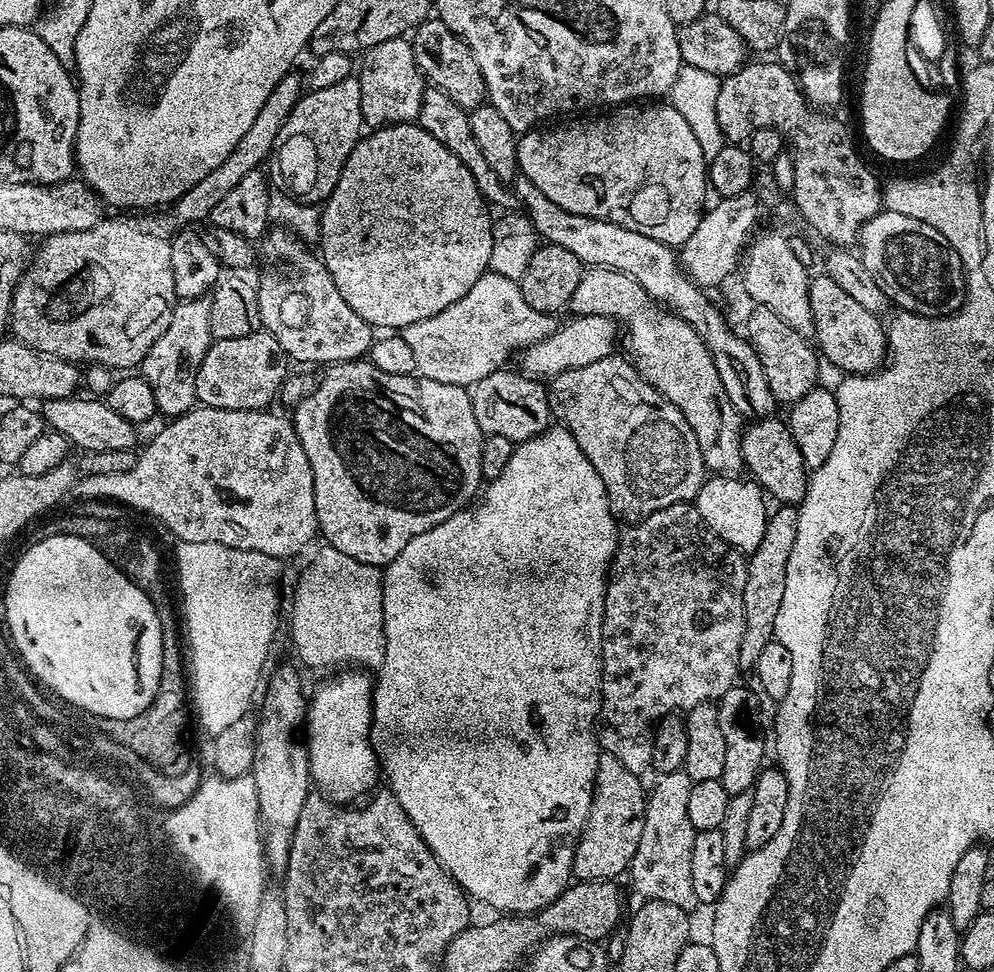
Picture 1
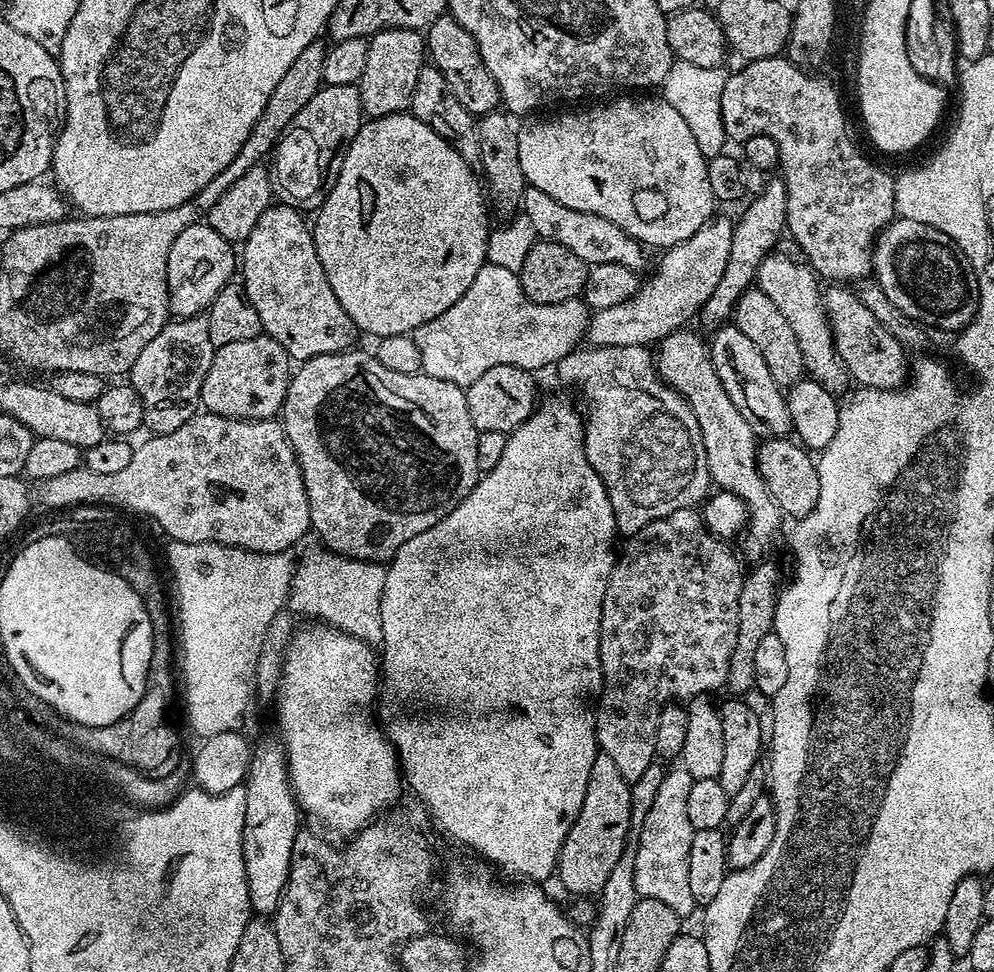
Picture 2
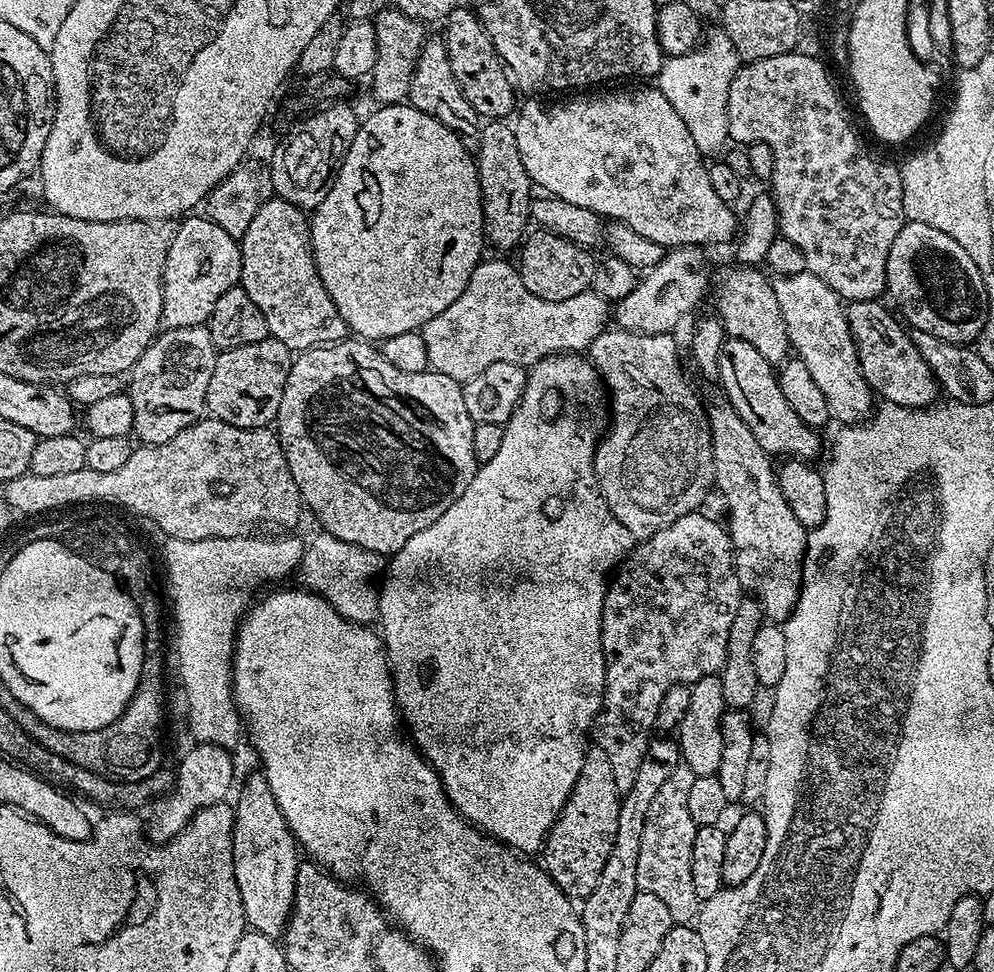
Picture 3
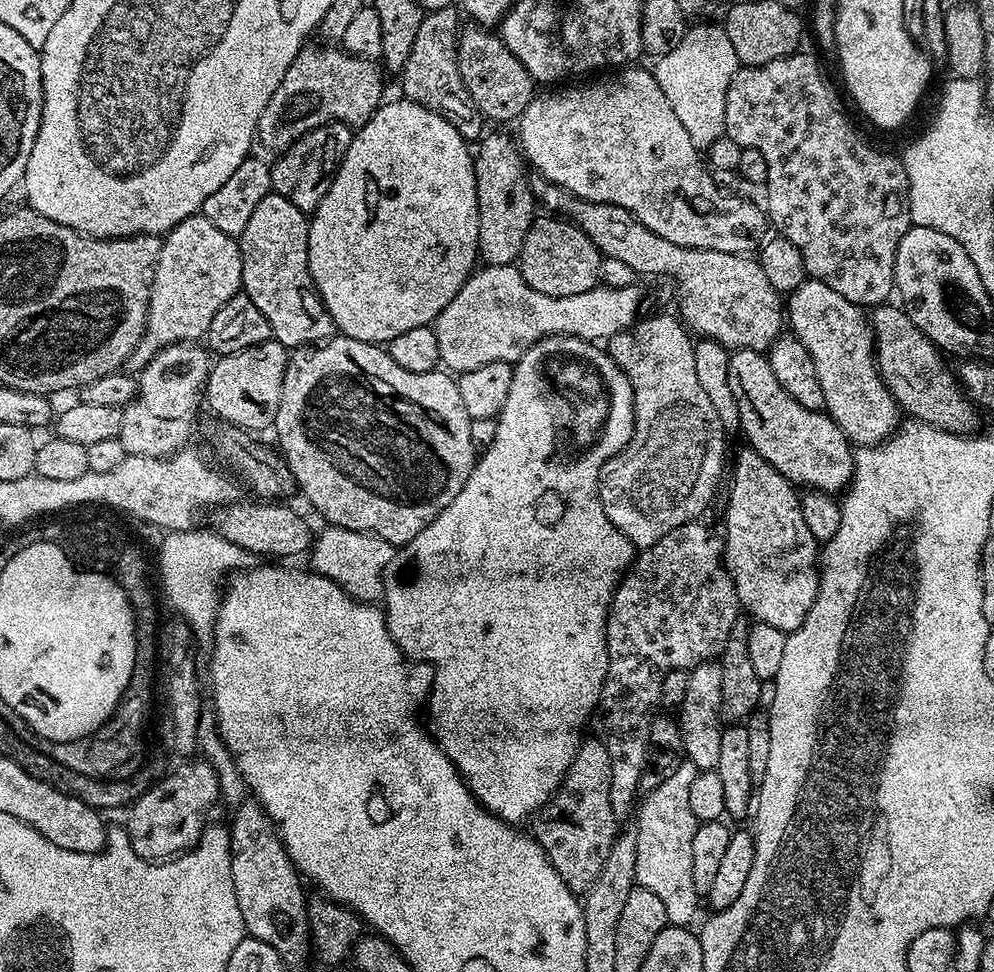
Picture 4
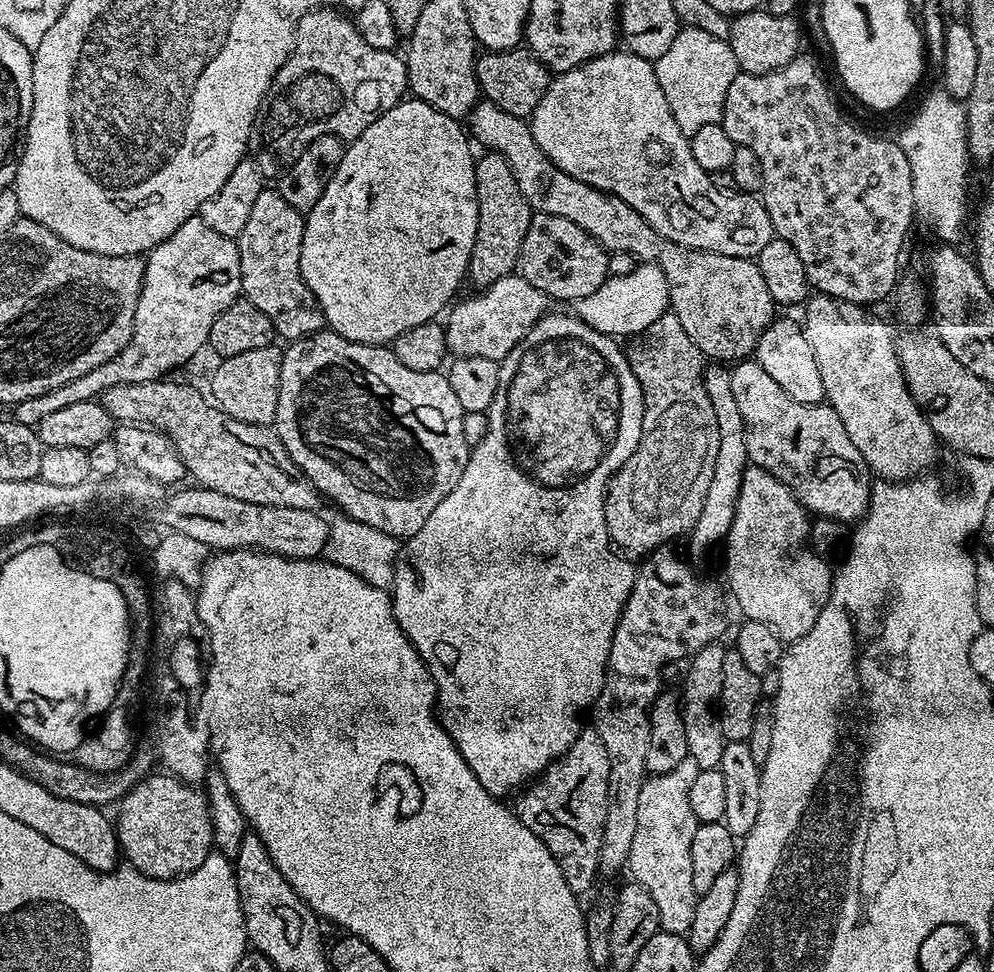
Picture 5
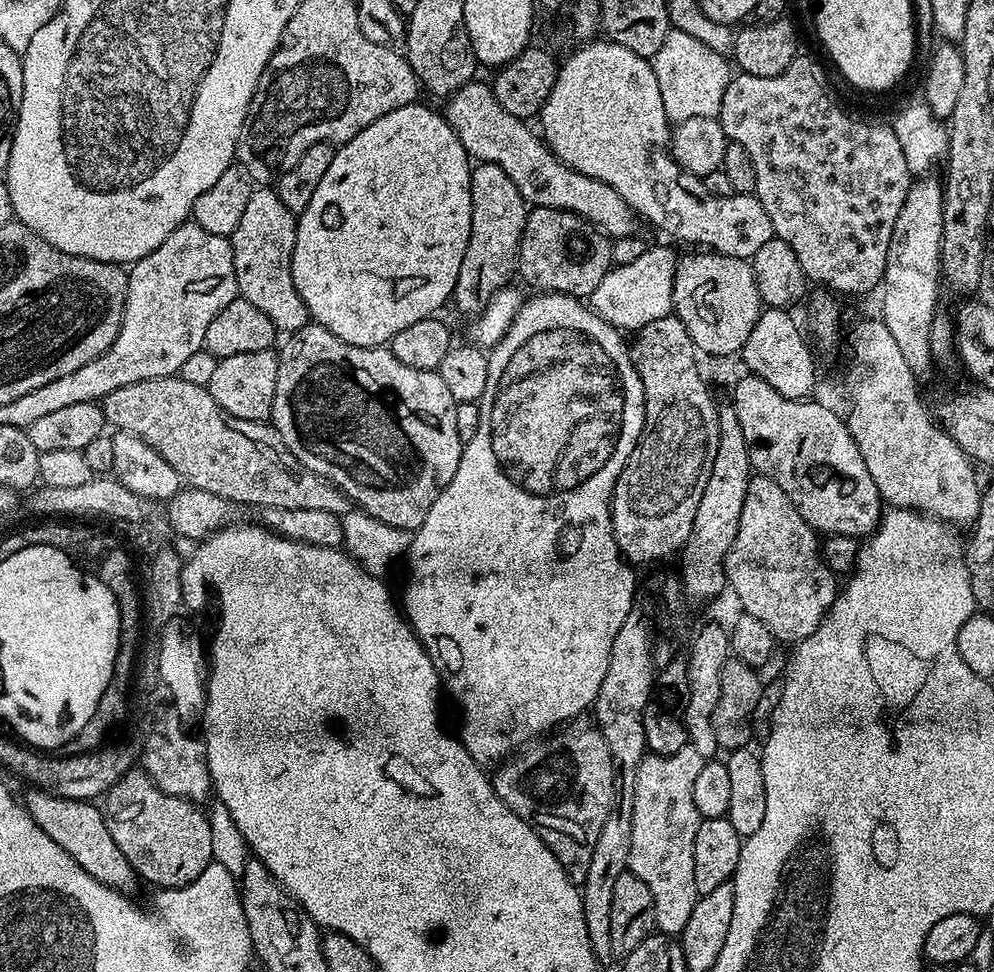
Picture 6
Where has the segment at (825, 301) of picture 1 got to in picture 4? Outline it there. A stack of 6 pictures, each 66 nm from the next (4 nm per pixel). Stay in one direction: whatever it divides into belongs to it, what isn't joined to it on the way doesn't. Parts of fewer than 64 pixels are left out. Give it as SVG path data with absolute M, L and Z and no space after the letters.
M885 302L871 313L870 323L874 337L876 366L885 386L905 413L913 421L930 424L947 432L972 434L977 431L977 405L969 399L957 373L947 364L945 353L932 343L909 318L903 307Z

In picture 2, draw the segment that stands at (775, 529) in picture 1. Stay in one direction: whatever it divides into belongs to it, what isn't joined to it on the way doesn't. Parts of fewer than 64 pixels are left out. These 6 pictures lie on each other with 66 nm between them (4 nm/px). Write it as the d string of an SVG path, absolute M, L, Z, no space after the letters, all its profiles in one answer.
M760 562L755 565L756 568L751 573L745 575L742 582L742 594L738 594L738 636L734 638L734 654L730 654L730 670L728 671L728 682L726 685L727 691L733 697L740 698L752 689L755 689L754 682L754 649L758 647L758 642L762 642L762 638L766 638L768 632L773 631L776 623L776 602L778 593L782 588L782 580L780 584L780 572L772 564L764 564Z

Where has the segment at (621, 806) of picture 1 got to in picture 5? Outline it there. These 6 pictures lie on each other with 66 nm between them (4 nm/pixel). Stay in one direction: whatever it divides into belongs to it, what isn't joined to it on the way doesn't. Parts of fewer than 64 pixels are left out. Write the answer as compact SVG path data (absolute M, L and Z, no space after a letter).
M584 730L563 756L547 765L542 775L529 783L515 797L515 800L517 799L516 804L514 803L516 817L542 841L546 850L550 850L550 854L556 859L566 878L566 886L570 886L570 890L577 894L590 891L592 883L598 880L609 786L610 758L606 754L606 746L602 746L602 738L595 730Z

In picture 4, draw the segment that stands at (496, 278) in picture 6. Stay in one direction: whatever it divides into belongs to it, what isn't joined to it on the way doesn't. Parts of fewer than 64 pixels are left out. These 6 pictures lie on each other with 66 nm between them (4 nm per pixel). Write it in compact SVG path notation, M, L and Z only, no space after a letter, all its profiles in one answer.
M506 133L481 135L479 144L480 149L474 152L478 194L478 256L485 265L515 265L520 259L522 242L526 242L526 234L538 212L538 201L532 195L530 172L520 144L513 137L511 140Z

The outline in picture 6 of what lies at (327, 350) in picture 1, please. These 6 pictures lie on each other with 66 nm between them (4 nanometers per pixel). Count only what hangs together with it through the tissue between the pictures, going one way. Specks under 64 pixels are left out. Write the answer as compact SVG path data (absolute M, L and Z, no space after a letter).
M257 187L250 194L250 202L246 202L246 211L242 214L241 221L232 231L232 253L234 254L234 274L236 275L237 293L246 302L258 306L270 322L274 322L277 333L291 334L297 332L302 326L310 323L310 317L306 310L306 302L302 302L302 294L292 281L292 255L294 254L294 242L296 241L297 217L286 206L282 206L282 198L271 187Z

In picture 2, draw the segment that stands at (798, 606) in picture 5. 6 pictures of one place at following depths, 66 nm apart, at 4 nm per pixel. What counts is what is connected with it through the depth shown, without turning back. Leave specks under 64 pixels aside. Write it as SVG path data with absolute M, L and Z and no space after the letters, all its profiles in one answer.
M681 330L675 332L672 336L659 341L658 349L654 356L654 367L659 372L660 377L672 387L677 394L687 400L690 410L694 410L694 418L698 418L698 430L702 430L702 442L706 446L706 466L708 467L708 479L721 492L729 492L738 498L742 498L742 502L748 508L748 523L746 531L743 533L744 552L752 559L752 562L759 561L760 556L772 543L776 540L776 535L780 532L780 520L782 521L782 513L777 506L774 498L771 496L770 490L767 489L766 482L763 481L762 474L759 473L759 464L756 461L756 451L758 445L758 437L756 431L750 426L750 422L746 422L746 418L742 418L738 406L734 406L734 402L730 402L730 394L726 394L726 386L722 386L722 382L718 378L718 374L714 370L714 362L712 361L712 353L709 345L704 344L689 330Z

